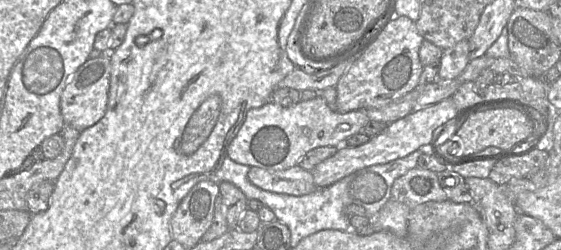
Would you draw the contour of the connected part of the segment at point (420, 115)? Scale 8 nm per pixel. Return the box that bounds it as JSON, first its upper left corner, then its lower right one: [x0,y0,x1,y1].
[311,98,460,188]

